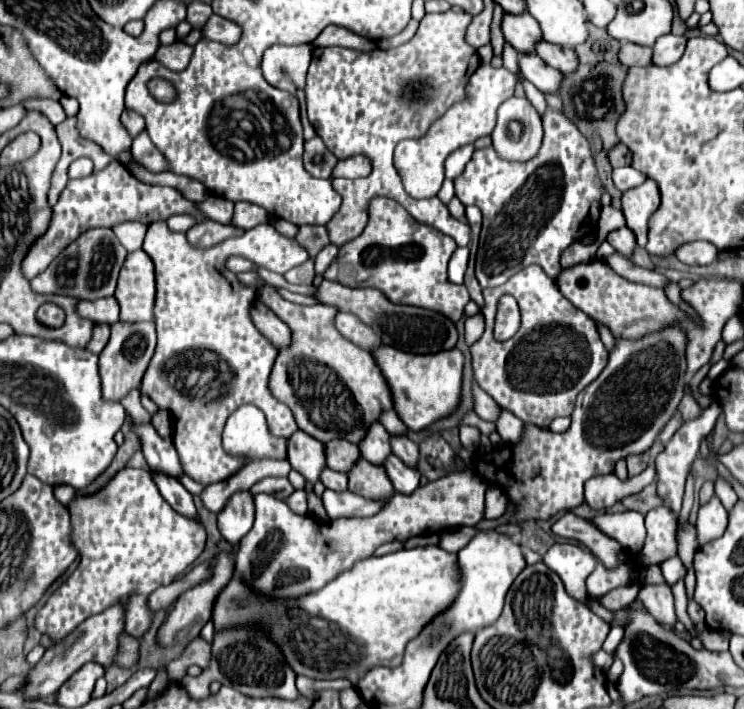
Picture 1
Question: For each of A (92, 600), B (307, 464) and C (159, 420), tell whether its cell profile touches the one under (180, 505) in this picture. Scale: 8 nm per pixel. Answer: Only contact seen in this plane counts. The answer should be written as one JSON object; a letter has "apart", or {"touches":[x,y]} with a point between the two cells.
{"A":{"touches":[169,503]},"B":"apart","C":"apart"}

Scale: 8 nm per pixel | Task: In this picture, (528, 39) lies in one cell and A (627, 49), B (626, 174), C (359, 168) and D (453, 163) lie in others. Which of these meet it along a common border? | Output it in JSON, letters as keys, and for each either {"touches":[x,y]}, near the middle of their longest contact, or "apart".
{"A":"apart","B":"apart","C":"apart","D":"apart"}

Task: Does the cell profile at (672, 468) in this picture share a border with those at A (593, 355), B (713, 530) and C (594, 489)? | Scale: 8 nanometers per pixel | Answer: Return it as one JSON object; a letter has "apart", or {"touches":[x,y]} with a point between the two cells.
{"A":"apart","B":"apart","C":{"touches":[655,470]}}

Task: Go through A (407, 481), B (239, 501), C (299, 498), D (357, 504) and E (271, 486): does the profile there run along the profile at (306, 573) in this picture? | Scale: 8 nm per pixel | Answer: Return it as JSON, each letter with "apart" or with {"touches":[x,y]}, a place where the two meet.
{"A":{"touches":[407,493]},"B":{"touches":[253,521]},"C":{"touches":[293,509]},"D":{"touches":[356,516]},"E":{"touches":[269,493]}}

